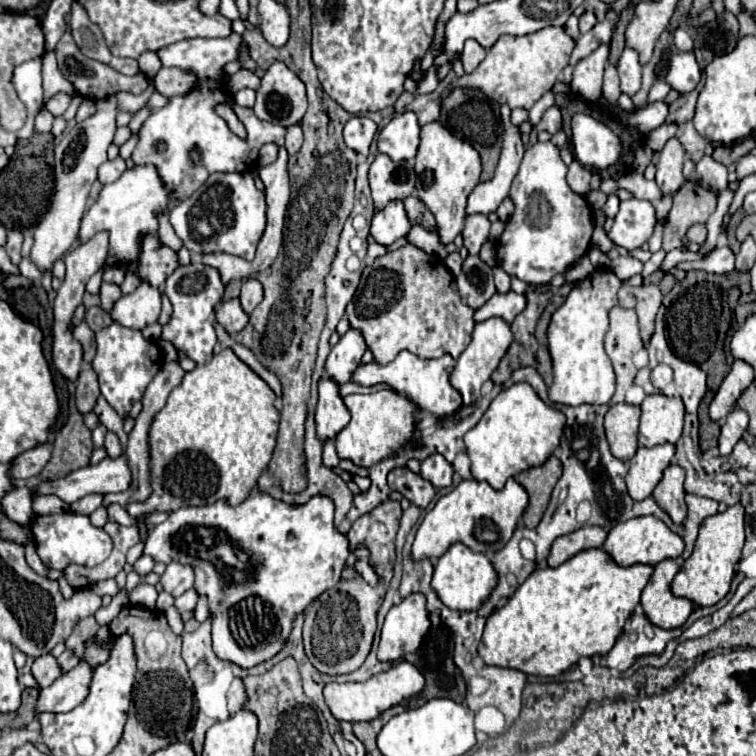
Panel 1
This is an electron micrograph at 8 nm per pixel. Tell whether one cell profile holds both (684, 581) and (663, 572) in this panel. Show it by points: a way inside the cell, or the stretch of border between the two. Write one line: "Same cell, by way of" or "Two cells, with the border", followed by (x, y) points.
Two cells, with the border (681, 568), (672, 581), (671, 590), (674, 595), (685, 597), (692, 601), (694, 607)

